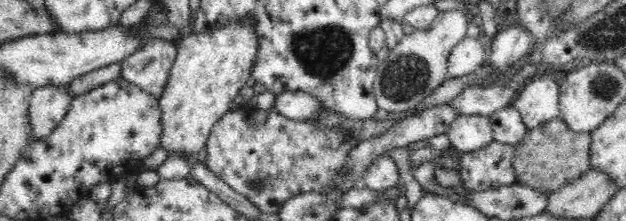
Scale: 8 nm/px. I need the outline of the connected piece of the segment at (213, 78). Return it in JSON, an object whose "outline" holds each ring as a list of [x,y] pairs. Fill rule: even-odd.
{"outline":[[[237,19],[238,21],[231,22],[228,25],[218,27],[218,29],[210,30],[206,33],[201,34],[189,34],[187,38],[183,38],[181,42],[176,43],[178,52],[176,53],[175,61],[169,70],[169,77],[167,83],[165,84],[164,90],[165,93],[158,99],[159,108],[161,110],[161,125],[163,128],[161,137],[160,137],[160,148],[166,149],[170,155],[173,157],[183,157],[185,155],[191,155],[191,153],[198,154],[203,146],[206,145],[211,128],[216,121],[221,119],[221,116],[224,113],[227,113],[231,110],[233,101],[237,98],[237,95],[240,93],[241,87],[245,85],[249,76],[252,75],[253,64],[257,59],[258,47],[257,34],[255,34],[255,22],[252,19]]]}

